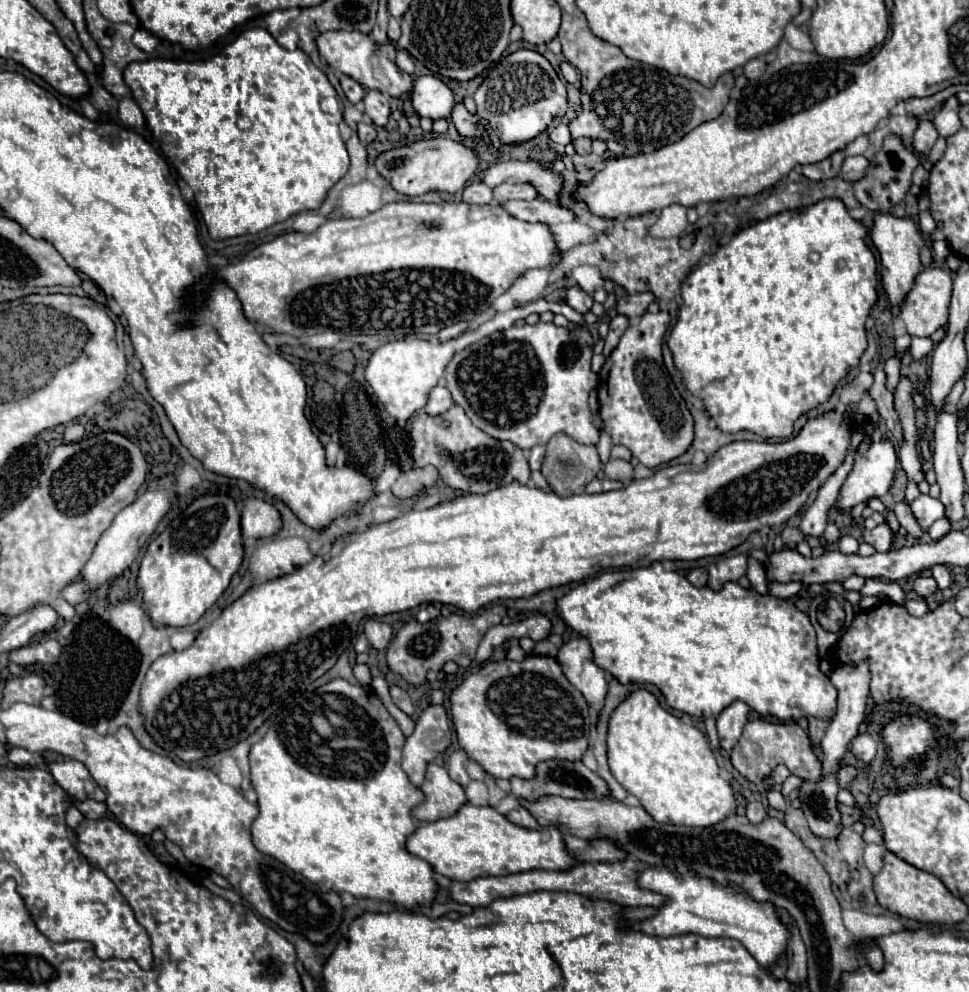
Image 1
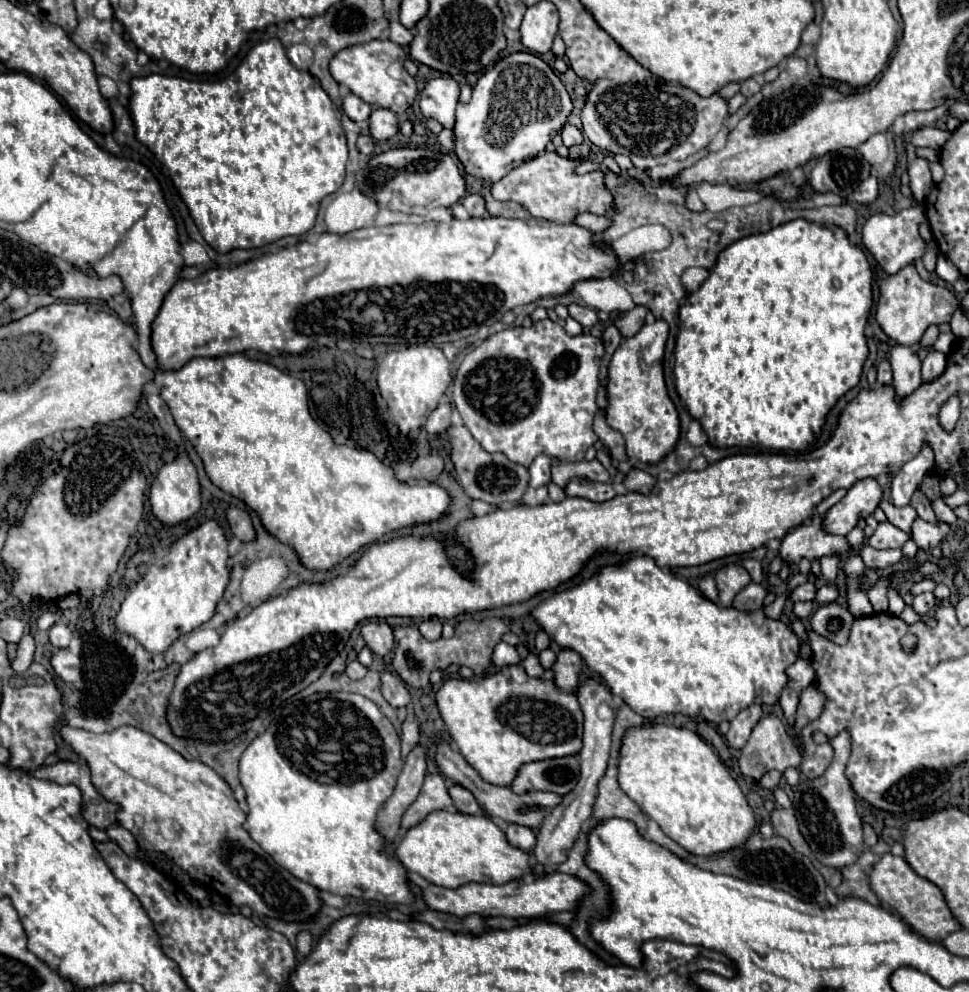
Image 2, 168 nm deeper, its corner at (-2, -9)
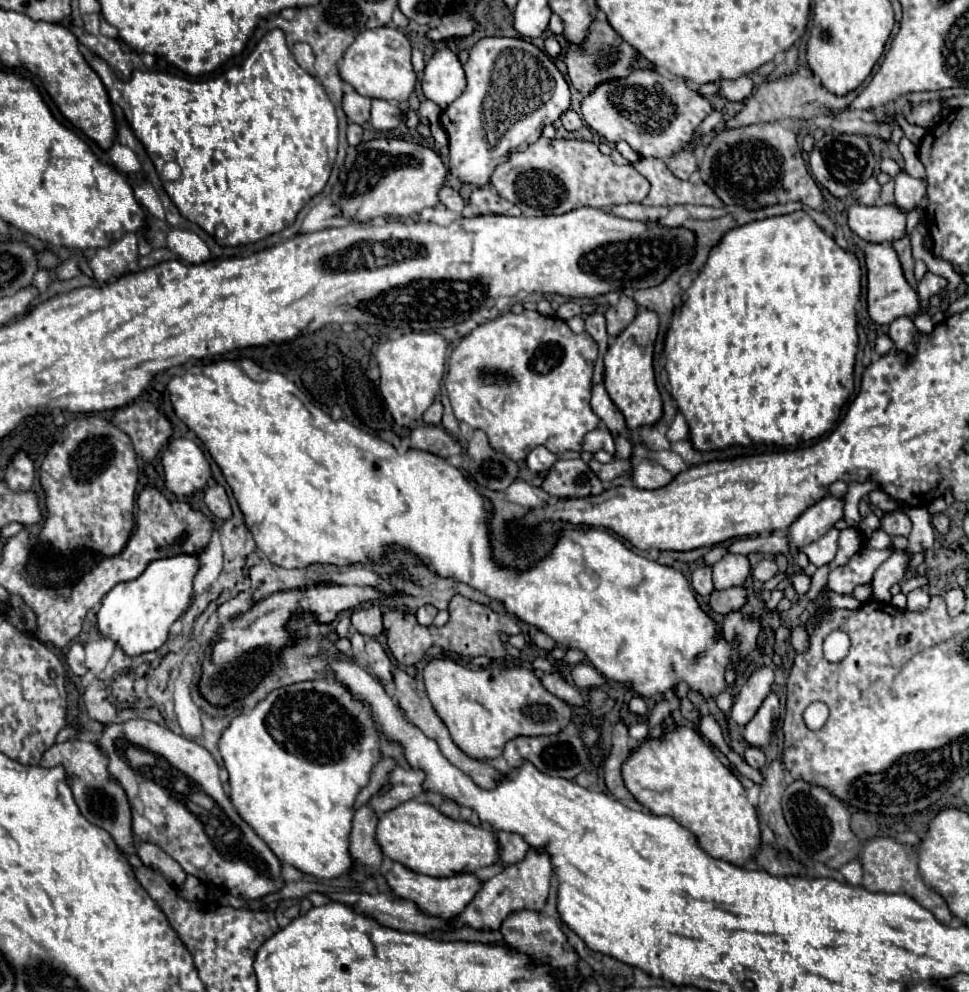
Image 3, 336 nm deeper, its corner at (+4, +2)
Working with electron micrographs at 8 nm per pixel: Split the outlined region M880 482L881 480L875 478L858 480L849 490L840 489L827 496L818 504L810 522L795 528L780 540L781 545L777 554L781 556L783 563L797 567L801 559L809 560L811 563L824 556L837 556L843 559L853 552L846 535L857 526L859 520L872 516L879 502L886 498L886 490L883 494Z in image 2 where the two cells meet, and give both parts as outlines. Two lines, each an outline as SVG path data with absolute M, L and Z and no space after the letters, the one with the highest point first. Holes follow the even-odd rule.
M869 478L864 480L858 480L849 490L846 490L847 494L845 494L844 498L841 498L840 502L831 506L825 515L823 515L823 519L821 521L821 527L827 534L831 535L842 535L846 536L857 526L859 520L863 518L868 518L875 513L876 508L878 507L879 502L886 498L886 490L885 494L883 494L883 490L881 490L881 486L879 483L881 480L875 478Z
M844 489L831 493L818 504L810 522L795 528L780 540L781 545L777 554L781 556L783 563L797 567L801 559L809 560L811 563L824 556L837 556L843 559L853 552L846 536L827 534L821 527L825 512L840 502L845 494L847 492Z

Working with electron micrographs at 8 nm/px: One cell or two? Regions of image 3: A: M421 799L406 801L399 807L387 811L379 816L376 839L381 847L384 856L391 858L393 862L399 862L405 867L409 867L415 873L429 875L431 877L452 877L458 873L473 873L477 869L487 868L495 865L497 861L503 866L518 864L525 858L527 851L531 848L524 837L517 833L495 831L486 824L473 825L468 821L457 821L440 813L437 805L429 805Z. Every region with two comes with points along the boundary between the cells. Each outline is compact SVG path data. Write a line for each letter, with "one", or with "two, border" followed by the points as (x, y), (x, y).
A: two, border (495, 831), (495, 841), (499, 850), (498, 860)

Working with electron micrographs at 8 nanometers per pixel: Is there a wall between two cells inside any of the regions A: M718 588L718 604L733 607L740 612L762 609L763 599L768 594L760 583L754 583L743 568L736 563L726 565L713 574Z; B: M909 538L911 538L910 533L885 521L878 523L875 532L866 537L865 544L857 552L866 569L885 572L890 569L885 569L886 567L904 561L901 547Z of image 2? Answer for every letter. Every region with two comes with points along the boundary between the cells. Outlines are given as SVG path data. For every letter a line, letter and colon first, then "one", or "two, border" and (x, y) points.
A: two, border (752, 581), (732, 599), (731, 606)
B: two, border (865, 543), (875, 548), (898, 547), (900, 549)

